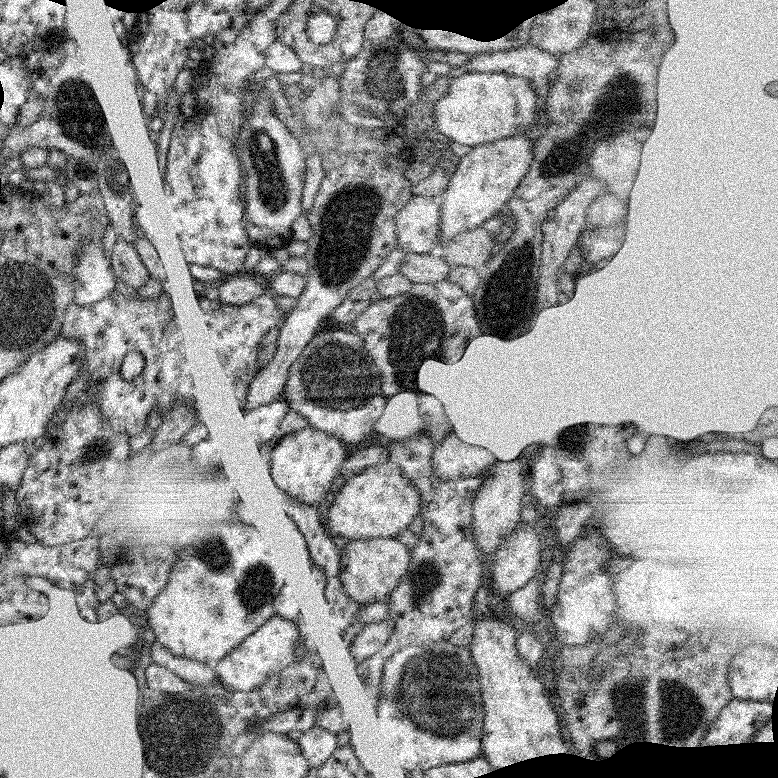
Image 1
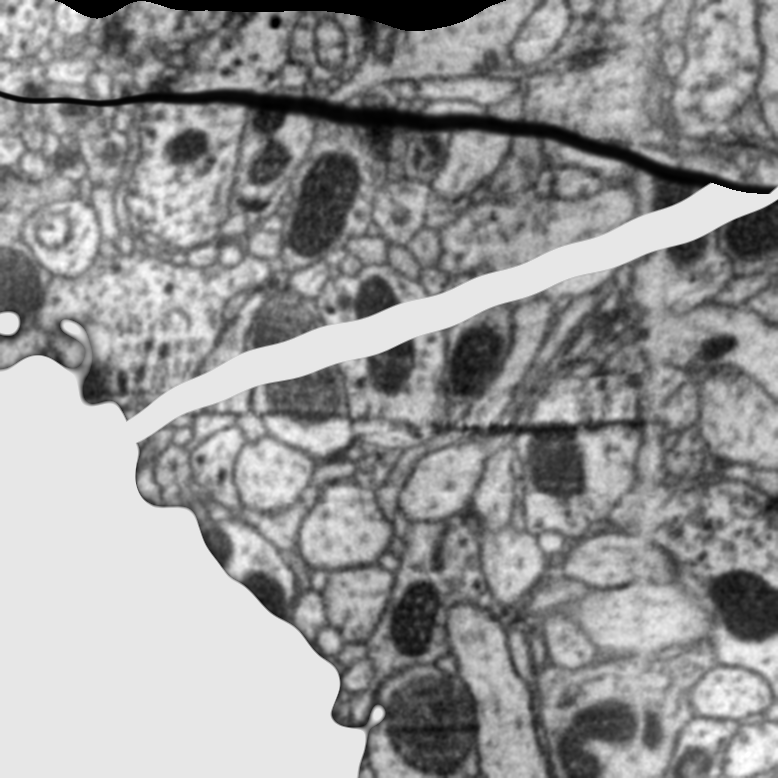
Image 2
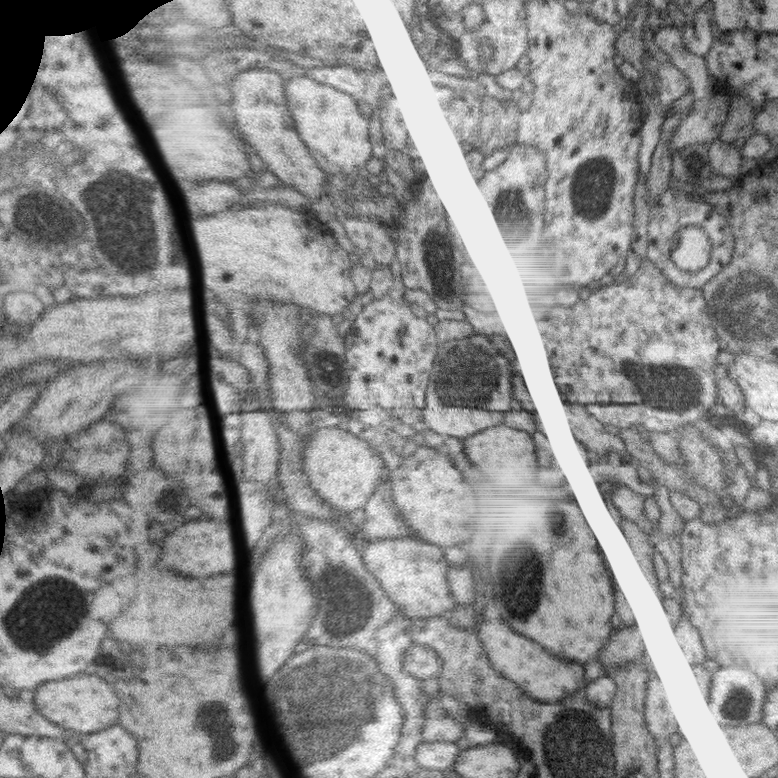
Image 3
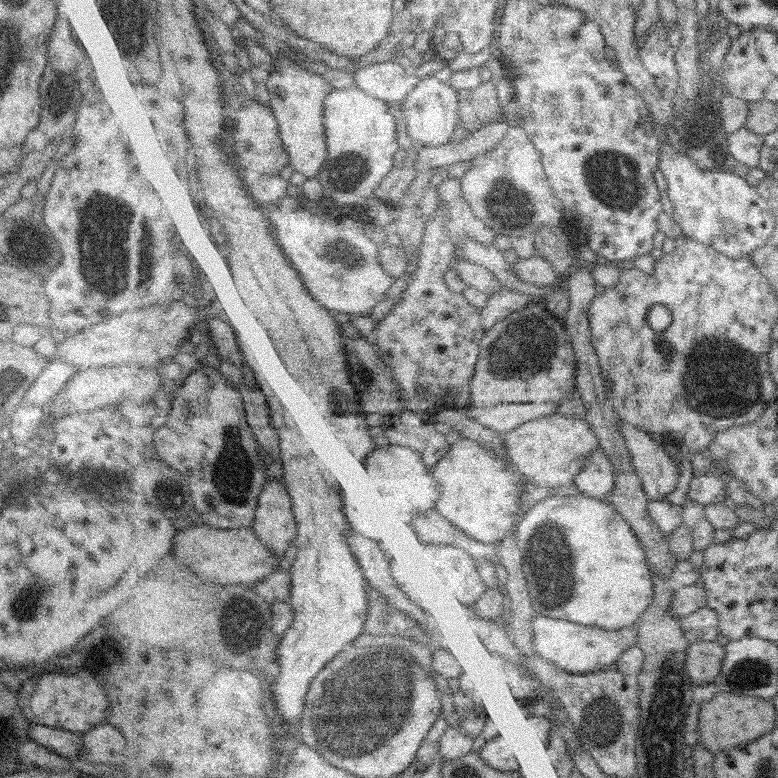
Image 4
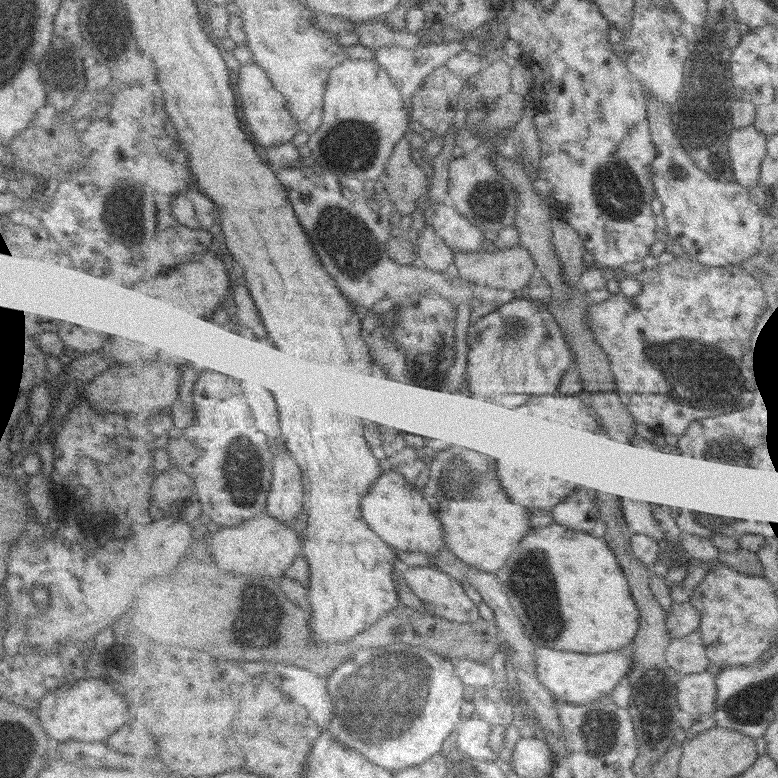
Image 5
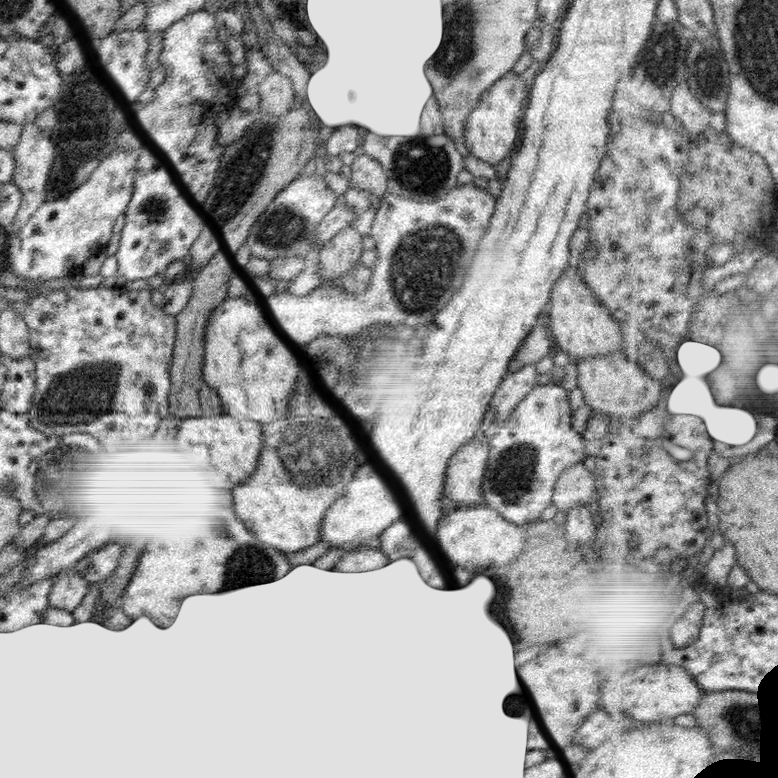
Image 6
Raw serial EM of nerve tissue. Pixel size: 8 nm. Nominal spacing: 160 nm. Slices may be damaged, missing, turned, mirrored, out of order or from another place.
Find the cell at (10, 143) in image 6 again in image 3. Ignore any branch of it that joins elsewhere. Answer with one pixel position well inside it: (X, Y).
(740, 127)

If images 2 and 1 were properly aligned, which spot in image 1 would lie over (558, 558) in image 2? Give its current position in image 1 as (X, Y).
(560, 529)

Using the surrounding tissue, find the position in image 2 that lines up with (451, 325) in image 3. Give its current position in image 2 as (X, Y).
(303, 271)

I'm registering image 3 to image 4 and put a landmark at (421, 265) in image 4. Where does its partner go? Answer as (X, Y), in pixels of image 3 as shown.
(397, 286)

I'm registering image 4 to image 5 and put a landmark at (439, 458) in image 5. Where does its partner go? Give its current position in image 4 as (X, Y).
(462, 431)

